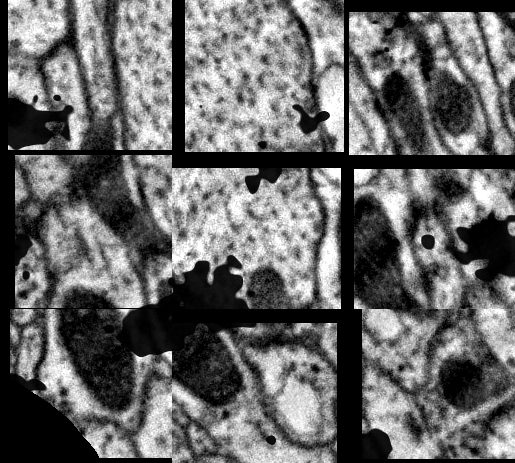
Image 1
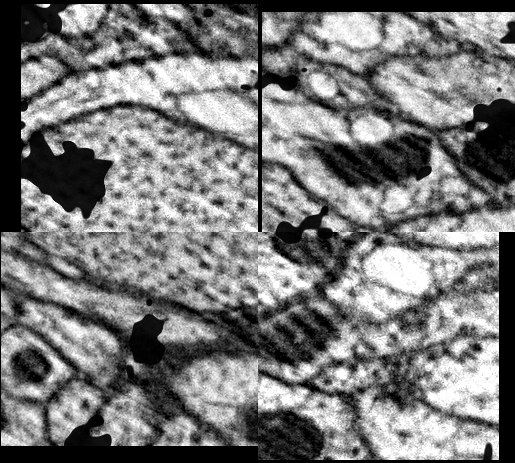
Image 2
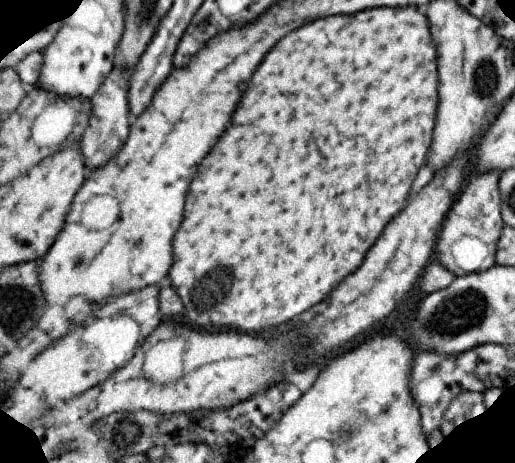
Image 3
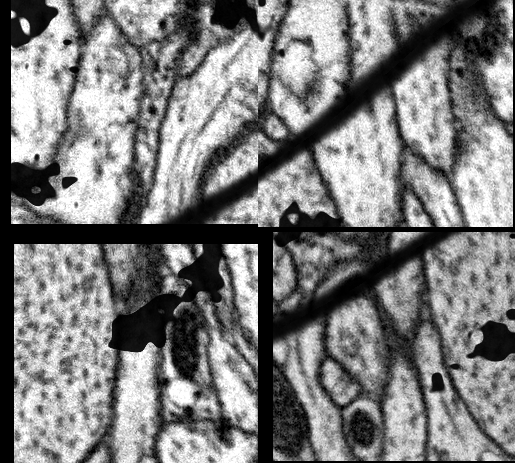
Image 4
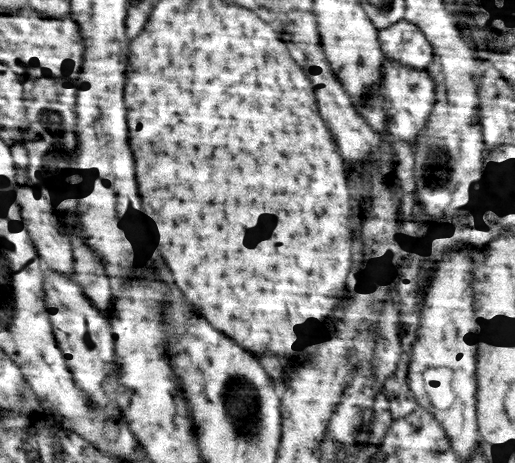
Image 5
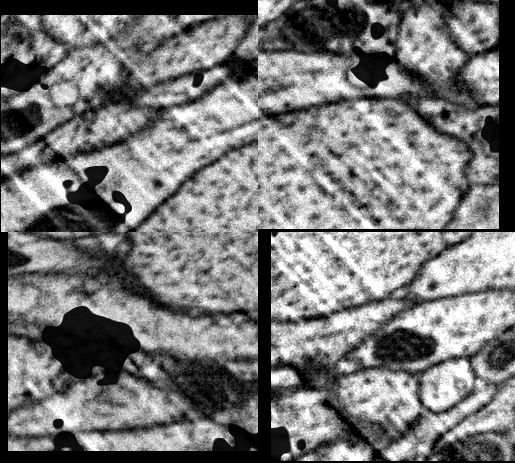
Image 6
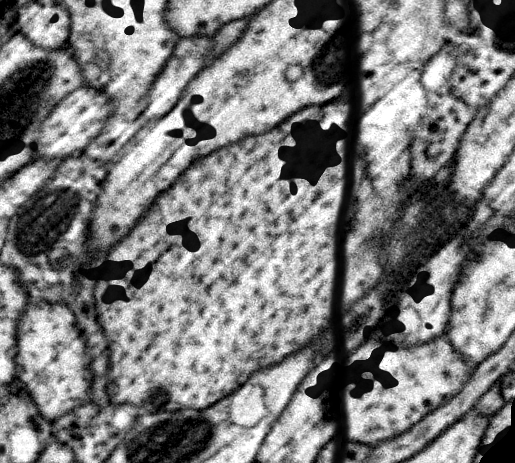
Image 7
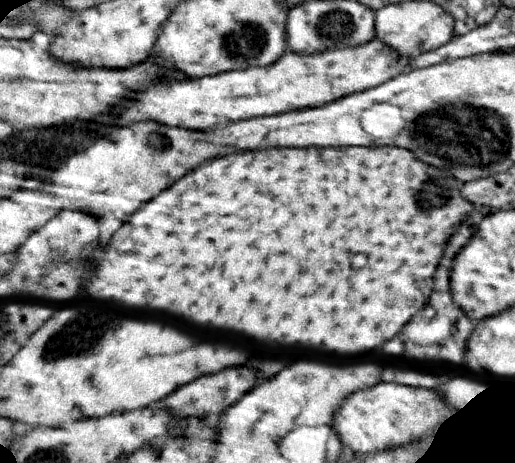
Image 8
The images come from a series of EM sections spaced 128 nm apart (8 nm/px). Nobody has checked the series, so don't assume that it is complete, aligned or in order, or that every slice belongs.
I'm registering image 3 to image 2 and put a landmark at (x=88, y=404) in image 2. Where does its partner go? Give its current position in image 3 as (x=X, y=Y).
(x=509, y=270)

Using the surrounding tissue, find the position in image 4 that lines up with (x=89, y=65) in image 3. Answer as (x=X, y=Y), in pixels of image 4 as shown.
(x=482, y=215)

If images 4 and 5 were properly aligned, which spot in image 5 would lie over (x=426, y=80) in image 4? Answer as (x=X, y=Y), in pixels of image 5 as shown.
(x=87, y=376)

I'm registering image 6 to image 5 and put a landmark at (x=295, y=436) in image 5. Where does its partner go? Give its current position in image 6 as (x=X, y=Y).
(x=59, y=251)

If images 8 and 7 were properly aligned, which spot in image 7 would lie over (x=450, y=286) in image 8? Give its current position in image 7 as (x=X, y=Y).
(x=88, y=315)

